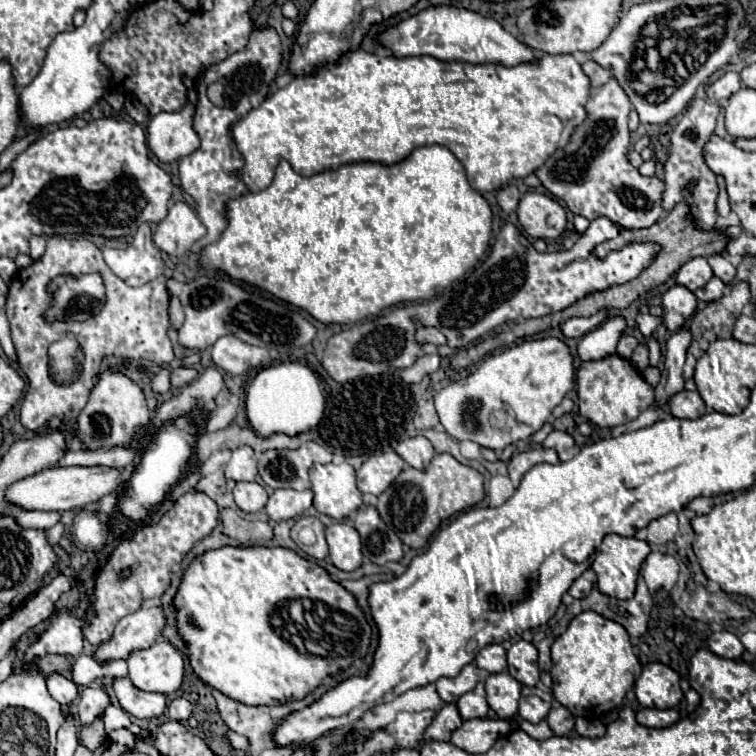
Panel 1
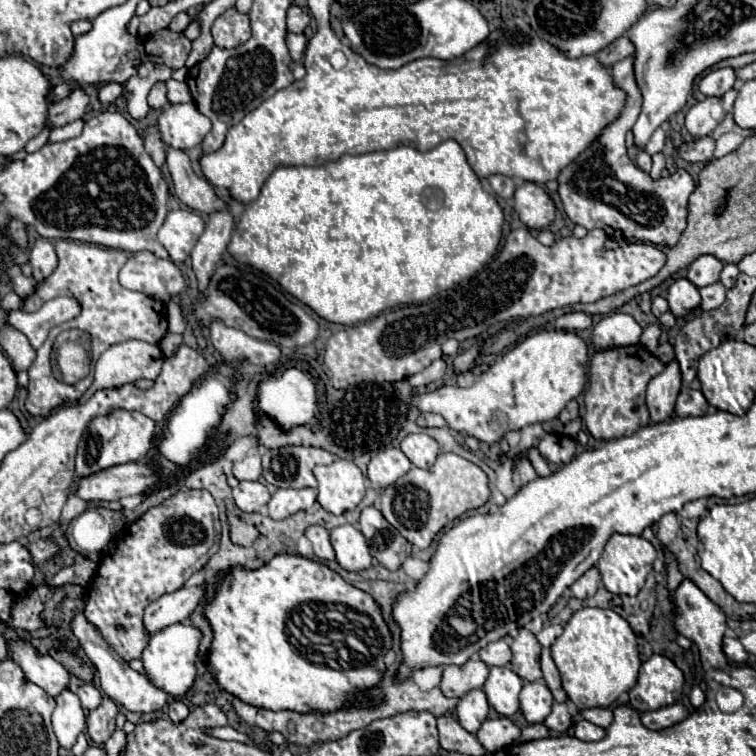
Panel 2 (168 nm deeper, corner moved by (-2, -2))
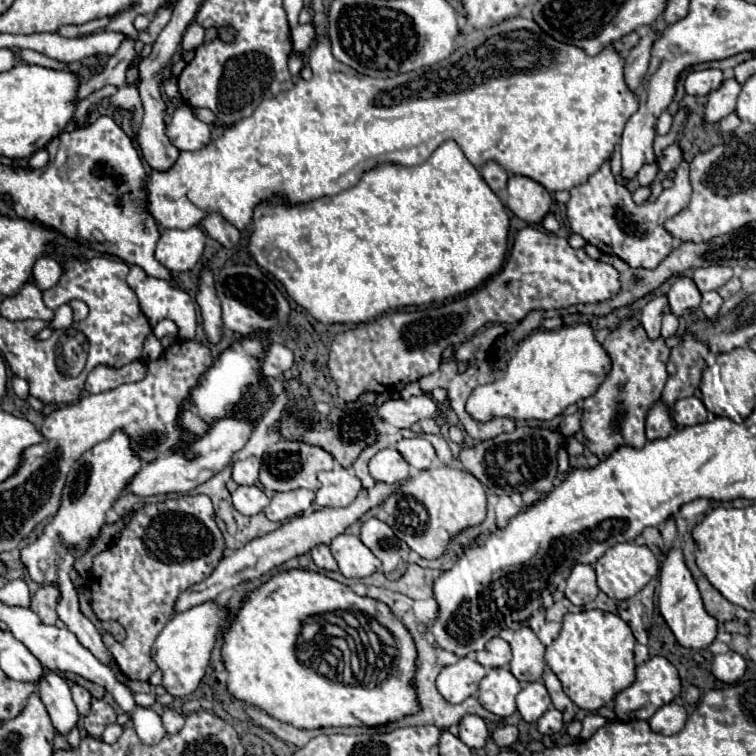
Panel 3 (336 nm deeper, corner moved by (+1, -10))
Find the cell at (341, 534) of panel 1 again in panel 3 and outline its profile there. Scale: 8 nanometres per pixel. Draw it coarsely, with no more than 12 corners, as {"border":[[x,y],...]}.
{"border":[[350,533],[332,539],[340,573],[368,577],[380,565],[374,553]]}

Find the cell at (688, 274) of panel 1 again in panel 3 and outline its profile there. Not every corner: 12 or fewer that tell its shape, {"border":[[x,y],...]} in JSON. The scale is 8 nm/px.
{"border":[[715,264],[696,269],[698,289],[720,289],[732,275],[730,267]]}

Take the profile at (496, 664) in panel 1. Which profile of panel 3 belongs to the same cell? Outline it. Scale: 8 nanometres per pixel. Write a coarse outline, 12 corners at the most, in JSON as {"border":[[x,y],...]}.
{"border":[[492,637],[476,653],[486,669],[508,667],[510,645],[502,637]]}

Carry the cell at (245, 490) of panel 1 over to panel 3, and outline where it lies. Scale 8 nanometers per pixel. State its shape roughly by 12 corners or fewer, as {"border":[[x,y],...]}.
{"border":[[256,485],[232,493],[234,507],[242,515],[256,515],[270,503]]}

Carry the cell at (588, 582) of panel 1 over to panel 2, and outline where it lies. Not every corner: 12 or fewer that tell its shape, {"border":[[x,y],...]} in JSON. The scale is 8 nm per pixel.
{"border":[[591,567],[571,585],[577,599],[593,597],[601,575]]}

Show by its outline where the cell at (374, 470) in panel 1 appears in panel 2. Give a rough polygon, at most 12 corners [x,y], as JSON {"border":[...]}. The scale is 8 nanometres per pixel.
{"border":[[383,447],[367,465],[381,489],[411,469],[400,448]]}

